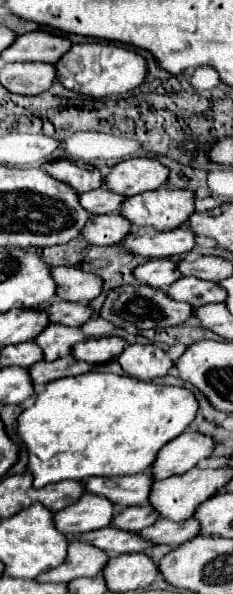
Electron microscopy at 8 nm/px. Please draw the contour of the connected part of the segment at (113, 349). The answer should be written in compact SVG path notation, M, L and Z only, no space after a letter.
M99 337L85 339L73 345L71 355L79 361L87 361L89 365L101 365L111 359L117 359L123 353L125 341L121 337Z

